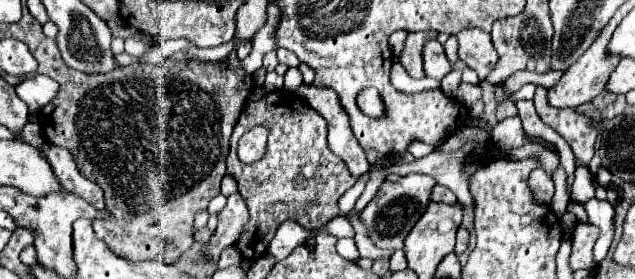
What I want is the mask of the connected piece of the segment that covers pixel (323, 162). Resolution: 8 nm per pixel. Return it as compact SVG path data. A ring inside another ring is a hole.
M289 91L267 93L261 99L247 103L231 135L227 173L235 177L251 215L241 239L235 243L243 259L249 261L259 259L267 251L269 241L283 221L293 219L305 229L315 229L339 215L337 199L357 181L355 175L347 171L343 159L327 147L327 121ZM255 125L267 125L271 133L265 155L247 165L237 159L237 139Z

